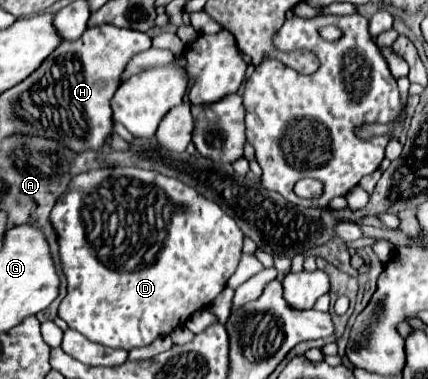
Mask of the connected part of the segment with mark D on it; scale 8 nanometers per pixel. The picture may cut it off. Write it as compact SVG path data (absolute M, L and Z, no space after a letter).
M113 167L113 169L99 169L91 173L91 179L87 175L81 175L75 179L75 183L69 187L63 197L55 203L51 215L51 225L57 233L57 245L59 245L59 259L61 259L61 269L67 277L67 295L59 305L59 317L75 331L83 333L89 341L105 345L105 347L121 347L121 349L133 349L133 347L143 347L149 345L155 337L159 335L169 335L175 327L183 325L195 311L205 309L211 305L211 301L225 289L227 279L231 273L237 269L237 263L241 259L241 245L243 245L243 233L235 225L235 219L227 217L215 201L203 197L195 187L185 185L183 181L177 181L175 177L165 177L161 173L155 173L151 169L139 169L139 167Z

